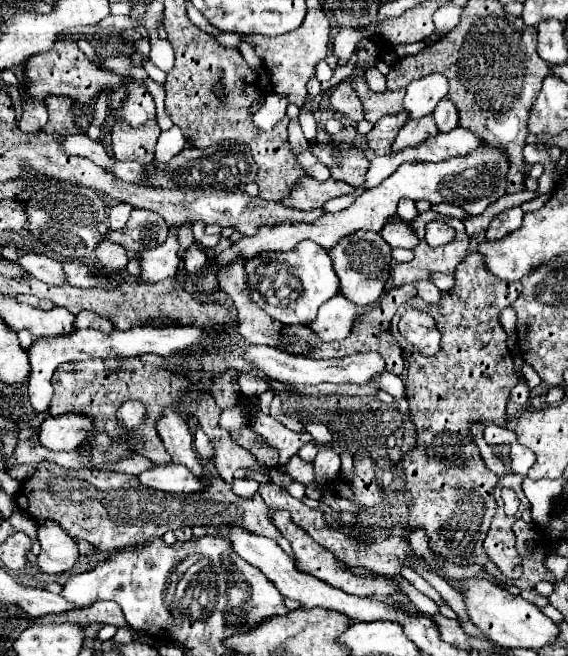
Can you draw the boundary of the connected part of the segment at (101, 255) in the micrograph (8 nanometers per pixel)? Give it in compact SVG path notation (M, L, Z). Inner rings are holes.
M103 240L99 246L97 246L97 262L101 264L103 270L107 270L109 274L117 272L117 270L123 270L125 264L127 264L127 250L121 246L121 244L115 244L115 242L109 242L109 240Z

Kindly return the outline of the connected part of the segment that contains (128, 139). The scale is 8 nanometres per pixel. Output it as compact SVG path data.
M115 116L115 126L111 130L113 156L117 160L135 160L139 164L151 164L155 160L155 140L157 140L157 120L141 124L141 128L129 126L121 116Z

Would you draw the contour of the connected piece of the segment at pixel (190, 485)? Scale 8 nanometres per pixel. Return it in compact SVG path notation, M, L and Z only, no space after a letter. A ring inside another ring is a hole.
M173 462L155 466L153 470L143 472L139 480L147 488L173 492L173 494L199 494L207 486L205 478L197 478L185 466L173 464Z

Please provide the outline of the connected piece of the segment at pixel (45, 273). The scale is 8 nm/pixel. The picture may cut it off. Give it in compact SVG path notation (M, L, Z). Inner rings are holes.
M29 254L19 258L19 266L29 272L33 278L53 284L53 286L63 286L63 270L57 260L51 260L49 256L43 254Z

